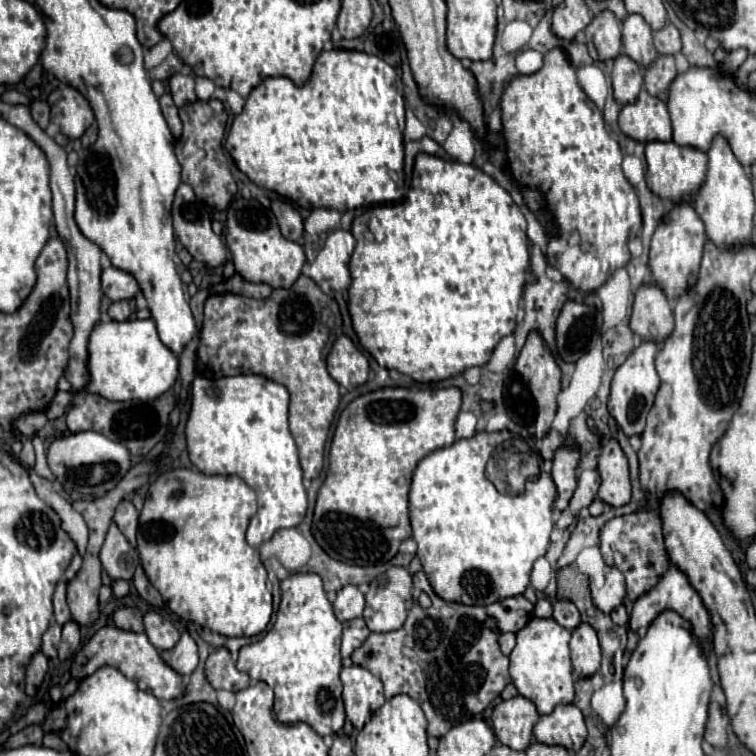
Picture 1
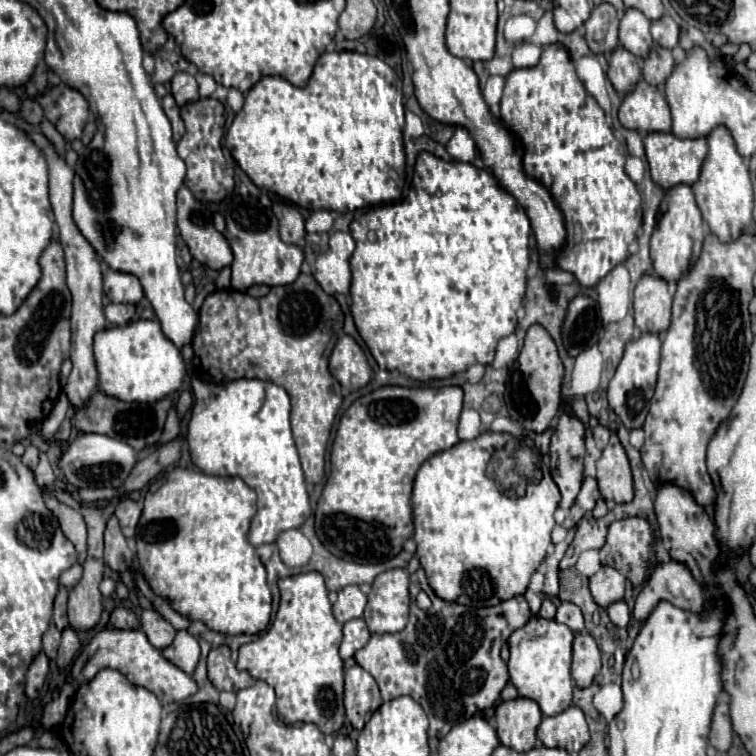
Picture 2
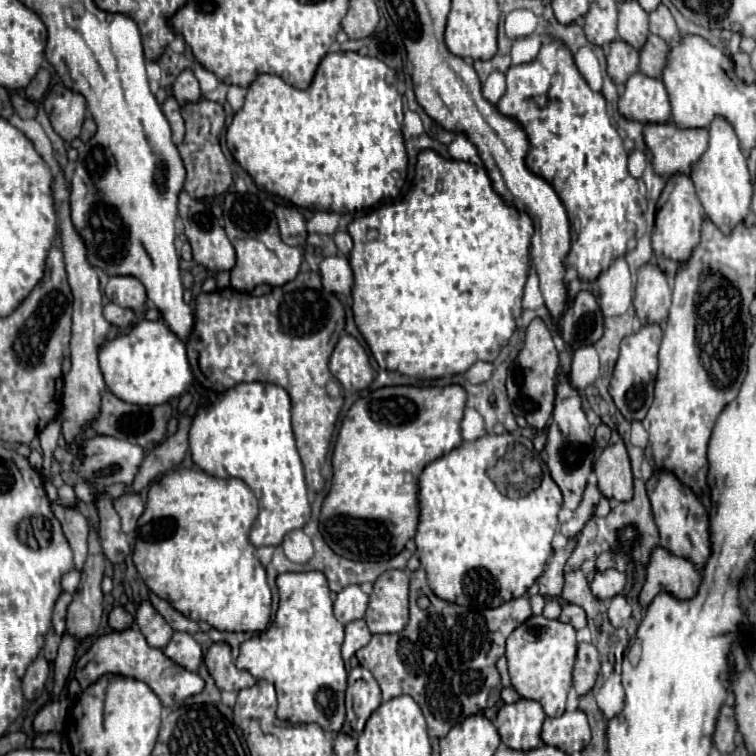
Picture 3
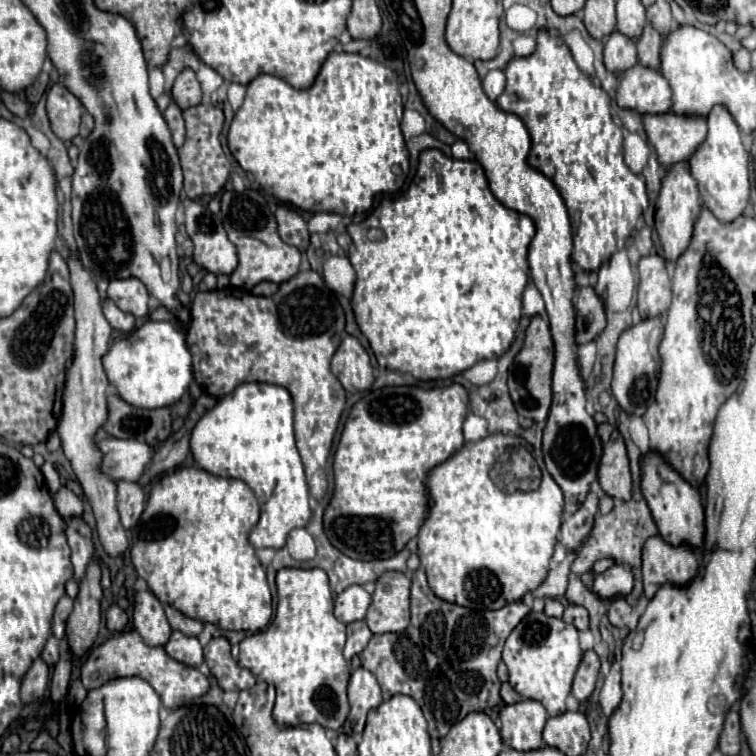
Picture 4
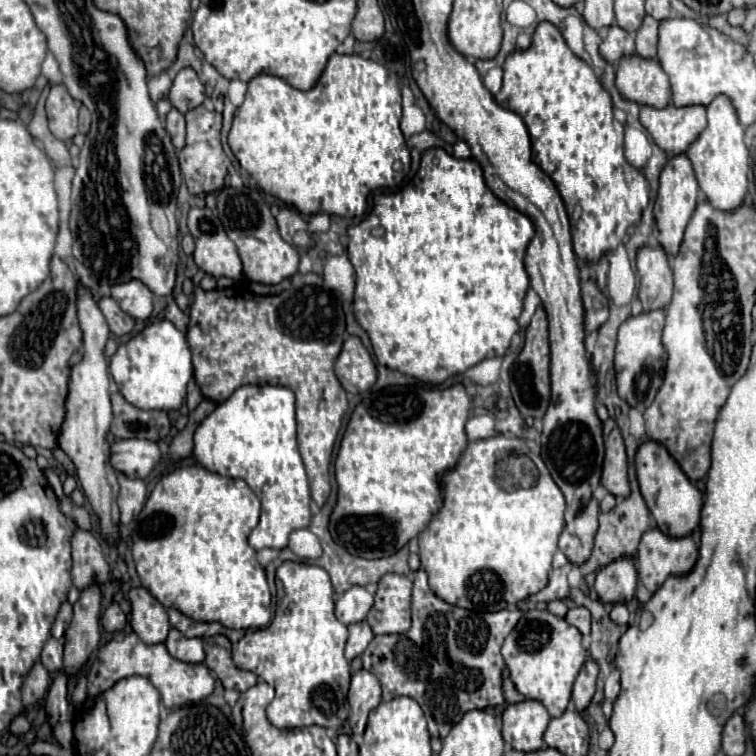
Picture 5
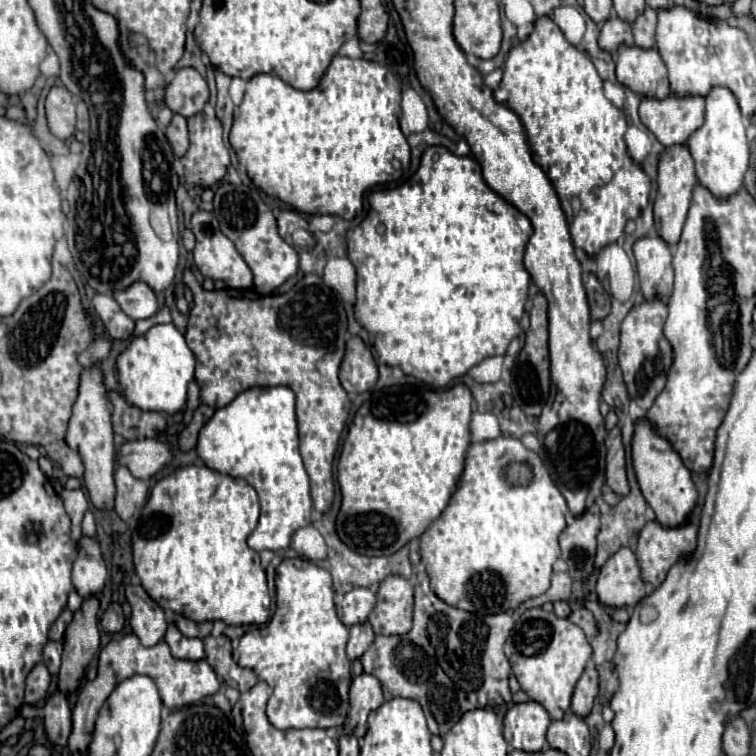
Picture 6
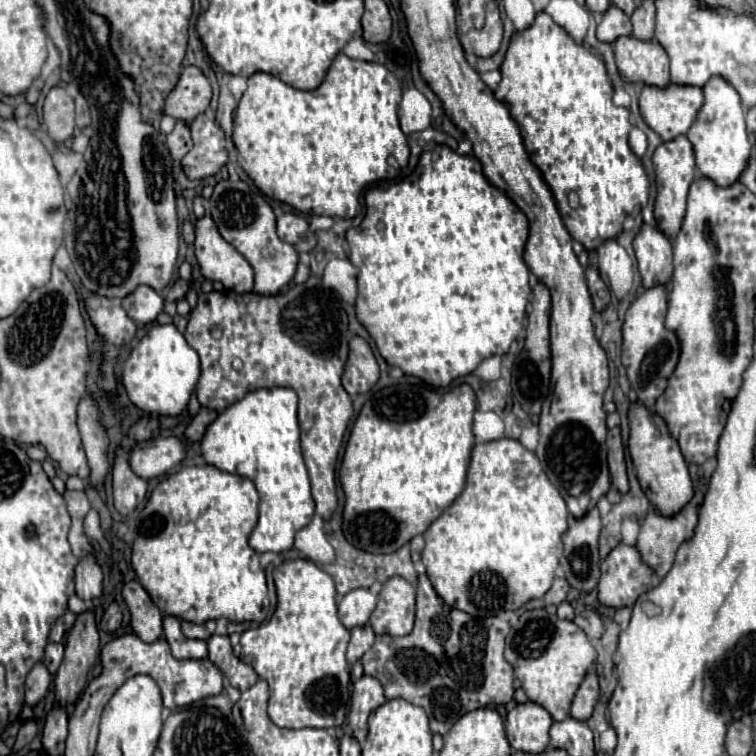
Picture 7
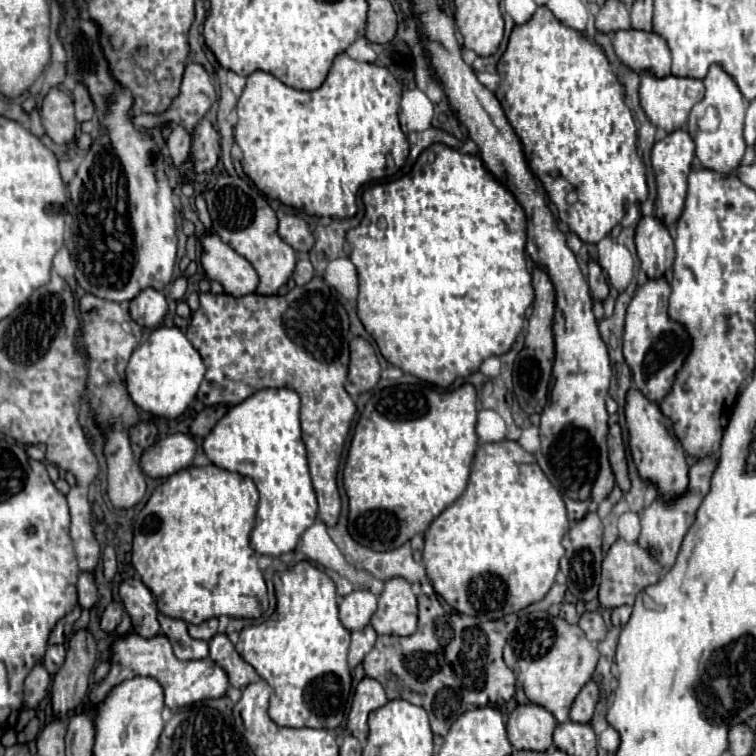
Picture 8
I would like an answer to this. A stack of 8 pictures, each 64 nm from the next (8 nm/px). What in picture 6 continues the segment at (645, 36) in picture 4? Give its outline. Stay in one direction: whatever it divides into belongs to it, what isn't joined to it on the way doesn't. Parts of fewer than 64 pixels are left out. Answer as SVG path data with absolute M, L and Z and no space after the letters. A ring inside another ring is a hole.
M646 8L642 16L632 24L636 46L656 46L656 12Z

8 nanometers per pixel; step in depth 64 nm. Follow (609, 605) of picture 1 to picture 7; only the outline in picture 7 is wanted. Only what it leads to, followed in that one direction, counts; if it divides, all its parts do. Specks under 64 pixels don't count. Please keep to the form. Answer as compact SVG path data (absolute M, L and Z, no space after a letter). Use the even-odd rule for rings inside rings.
M618 544L602 562L602 576L598 582L598 600L602 606L624 608L634 606L640 594L652 588L656 578L642 562L636 548Z

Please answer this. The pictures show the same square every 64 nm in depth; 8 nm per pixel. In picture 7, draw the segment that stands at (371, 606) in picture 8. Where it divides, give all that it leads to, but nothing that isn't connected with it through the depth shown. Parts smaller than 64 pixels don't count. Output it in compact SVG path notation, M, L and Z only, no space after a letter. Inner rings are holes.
M358 588L342 596L342 600L338 602L338 616L340 622L348 630L352 630L356 626L364 626L374 608L376 608L376 596L366 588Z

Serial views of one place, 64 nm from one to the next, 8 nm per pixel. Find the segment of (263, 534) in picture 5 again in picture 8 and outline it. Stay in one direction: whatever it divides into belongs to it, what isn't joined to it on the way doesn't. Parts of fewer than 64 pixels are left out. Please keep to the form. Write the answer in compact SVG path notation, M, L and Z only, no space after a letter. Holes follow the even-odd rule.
M264 388L232 406L204 438L204 452L212 464L254 480L260 492L256 526L250 546L258 554L280 556L296 548L302 532L316 520L316 494L312 490L306 448L300 434L300 398L290 388Z

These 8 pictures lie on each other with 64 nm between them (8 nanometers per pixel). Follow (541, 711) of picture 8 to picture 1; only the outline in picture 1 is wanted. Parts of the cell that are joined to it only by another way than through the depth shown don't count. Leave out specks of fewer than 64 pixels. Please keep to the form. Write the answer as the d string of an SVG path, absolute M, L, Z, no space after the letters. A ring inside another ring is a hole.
M514 696L494 706L492 728L496 738L504 746L514 750L524 750L530 744L532 728L538 722L538 718L540 714L528 698Z

